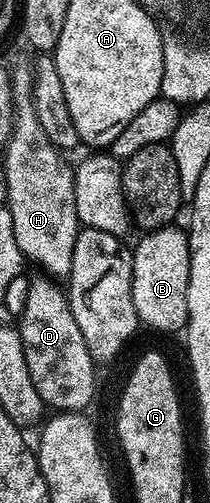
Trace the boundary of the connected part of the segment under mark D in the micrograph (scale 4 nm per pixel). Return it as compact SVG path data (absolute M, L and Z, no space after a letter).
M44 279L41 285L32 285L24 297L24 318L18 324L18 332L24 341L26 365L30 379L42 395L45 406L54 411L79 413L87 410L87 405L96 397L97 362L82 339L78 322L68 309L65 292Z

